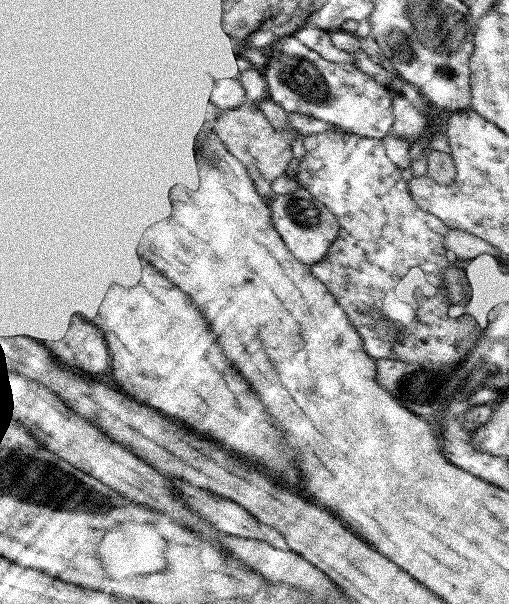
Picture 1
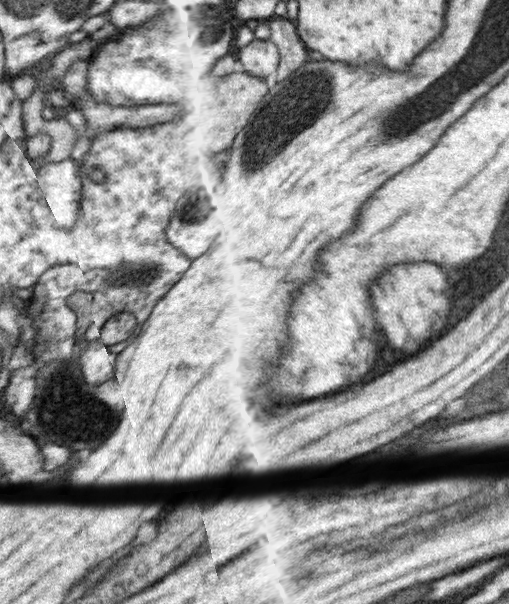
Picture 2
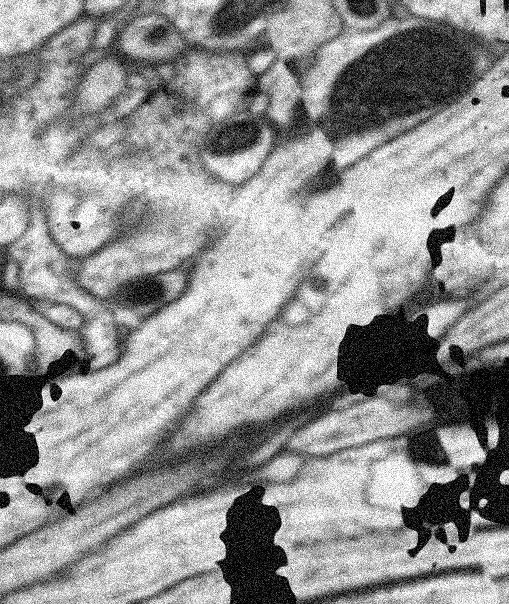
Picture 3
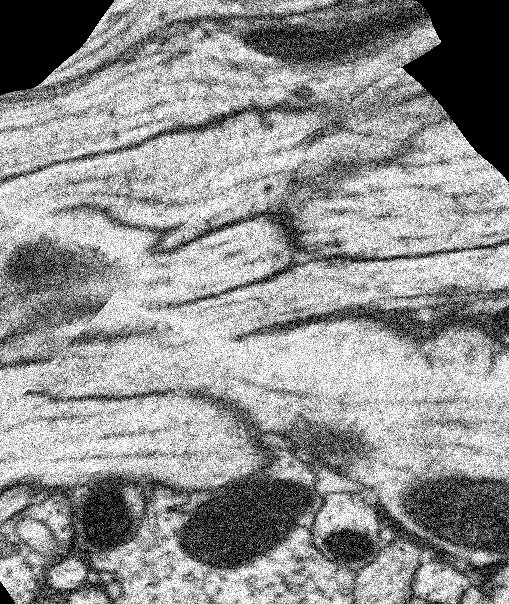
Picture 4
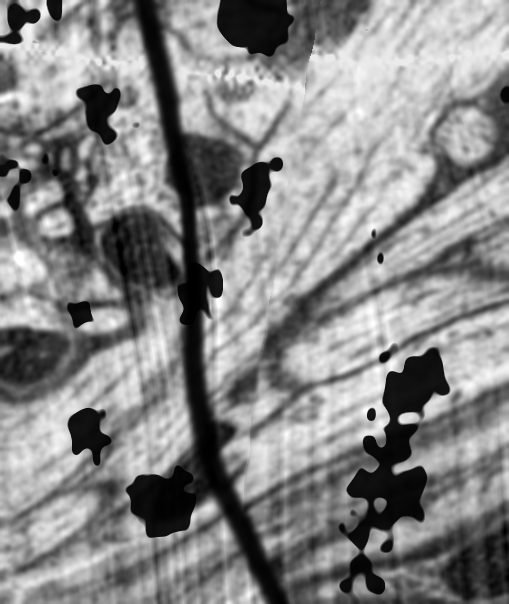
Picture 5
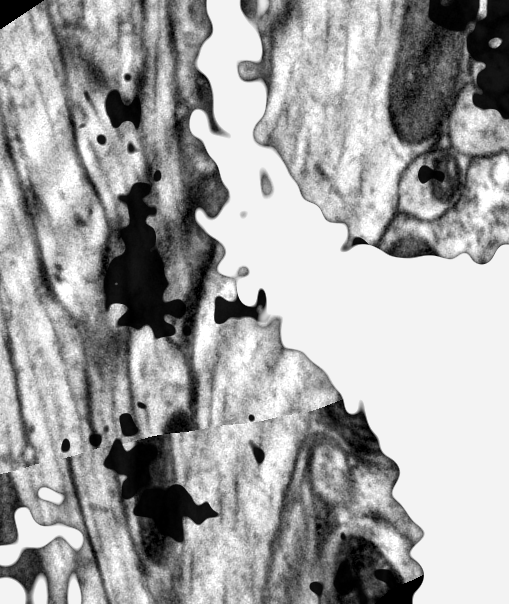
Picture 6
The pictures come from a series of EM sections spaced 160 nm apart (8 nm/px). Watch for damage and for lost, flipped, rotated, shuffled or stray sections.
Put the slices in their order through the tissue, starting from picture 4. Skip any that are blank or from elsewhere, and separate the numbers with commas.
4, 5, 6, 2, 1, 3

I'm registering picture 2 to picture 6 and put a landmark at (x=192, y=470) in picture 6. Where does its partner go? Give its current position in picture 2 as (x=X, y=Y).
(x=103, y=514)

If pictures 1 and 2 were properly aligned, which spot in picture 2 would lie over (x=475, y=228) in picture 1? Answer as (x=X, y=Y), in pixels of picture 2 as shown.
(x=44, y=269)

